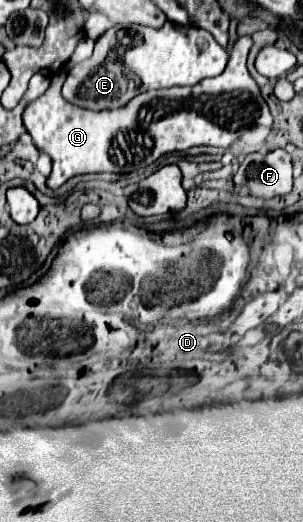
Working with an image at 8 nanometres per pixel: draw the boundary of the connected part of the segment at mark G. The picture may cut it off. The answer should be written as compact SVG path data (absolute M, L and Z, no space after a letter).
M241 35L229 53L225 71L217 77L199 81L191 87L145 91L119 109L89 111L69 105L69 101L61 97L61 85L51 77L49 89L23 111L23 125L33 137L33 143L53 159L47 185L57 189L69 177L81 173L129 173L151 165L163 153L185 151L195 145L227 149L249 127L271 127L273 117L269 107L245 65L251 43L249 35Z

